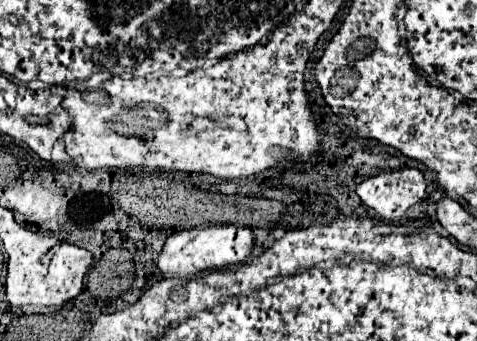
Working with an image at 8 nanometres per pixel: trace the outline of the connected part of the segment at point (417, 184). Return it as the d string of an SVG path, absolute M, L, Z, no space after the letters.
M401 168L363 180L355 192L361 202L387 220L399 220L409 206L426 194L423 172L417 168Z

